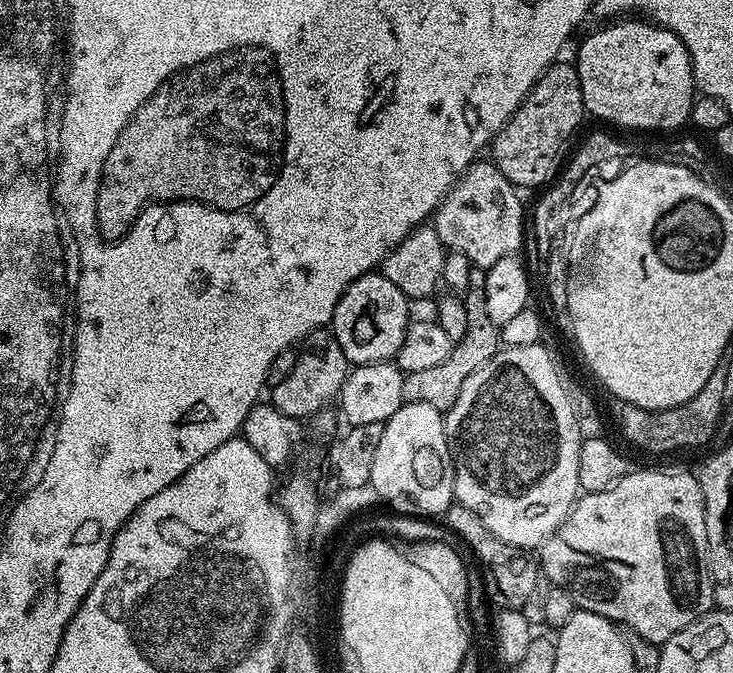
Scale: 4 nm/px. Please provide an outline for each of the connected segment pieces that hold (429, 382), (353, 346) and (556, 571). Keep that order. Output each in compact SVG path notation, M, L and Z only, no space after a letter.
M473 267L470 270L470 286L462 296L466 306L466 338L453 343L446 362L438 362L431 370L418 370L407 373L402 382L402 394L409 404L425 404L434 406L434 410L446 413L458 402L458 394L462 394L462 386L466 378L474 374L494 354L500 351L500 330L497 324L490 322L490 314L486 314L486 271L482 268Z
M383 271L366 272L357 280L352 280L350 286L346 286L342 298L338 298L338 306L334 306L330 325L332 337L338 342L338 346L342 346L342 354L346 354L349 365L382 364L396 357L406 338L406 330L410 323L408 307L408 296L402 294L402 290L398 290L398 286L394 286L394 282L390 282L390 278L386 278Z
M644 468L641 472L629 471L610 490L601 492L585 492L577 499L572 507L572 513L562 522L562 526L540 545L538 549L538 564L548 575L548 584L557 588L565 588L571 594L572 601L582 612L602 614L602 618L612 621L617 626L623 626L629 633L635 634L641 640L648 640L652 644L664 643L678 630L692 624L698 617L707 616L714 608L714 586L712 585L712 572L708 569L708 543L706 542L706 510L700 489L699 479L688 472L659 472L656 468Z

